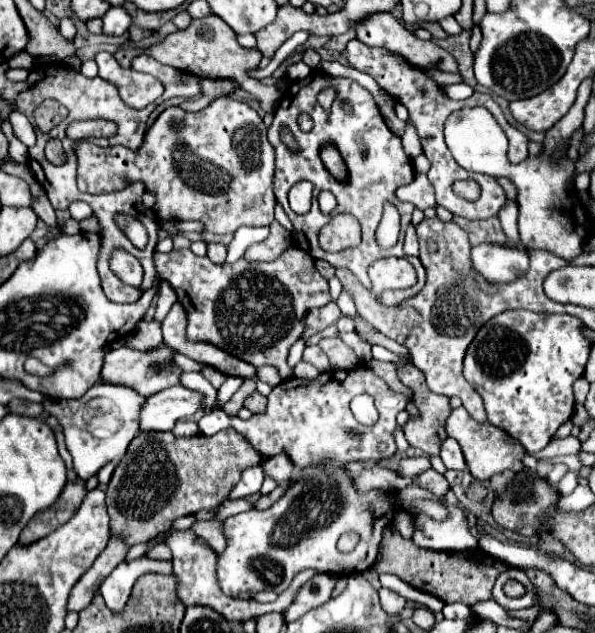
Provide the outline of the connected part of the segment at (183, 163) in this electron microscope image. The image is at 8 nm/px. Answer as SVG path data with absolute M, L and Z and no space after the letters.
M220 97L206 109L190 113L180 107L168 107L146 133L146 143L137 151L126 147L98 147L92 143L80 143L78 155L78 189L82 193L112 193L128 187L134 181L144 181L146 189L156 193L154 213L160 219L170 215L184 221L202 221L206 231L218 235L234 235L238 227L270 225L274 221L276 199L272 193L274 179L274 147L266 139L266 125L258 113L242 101L232 97Z

